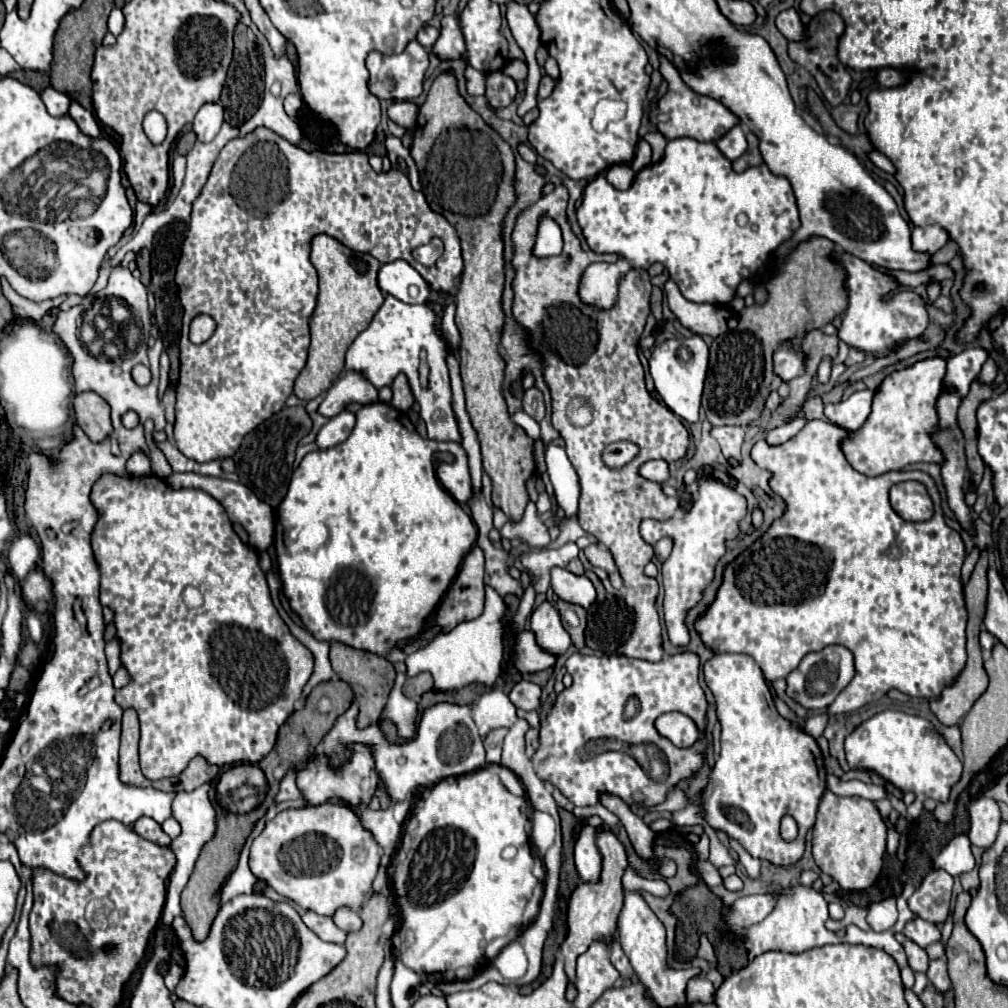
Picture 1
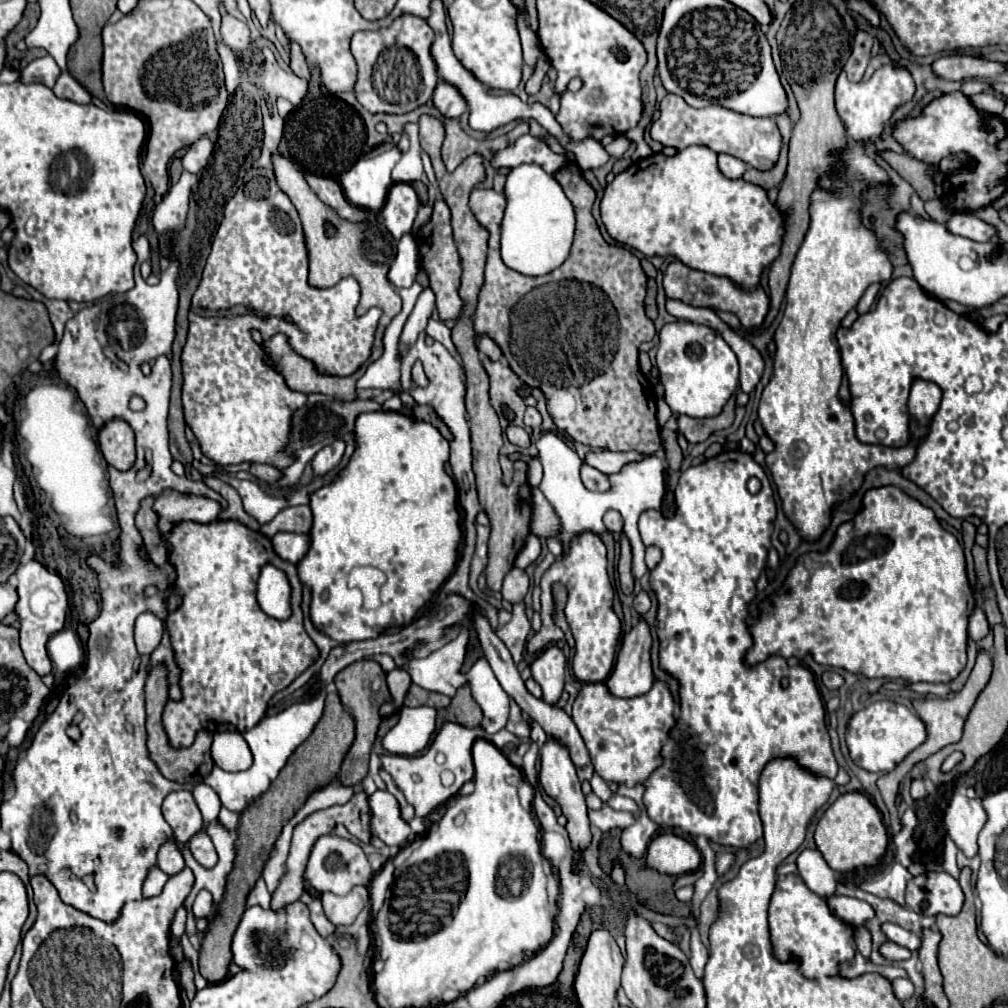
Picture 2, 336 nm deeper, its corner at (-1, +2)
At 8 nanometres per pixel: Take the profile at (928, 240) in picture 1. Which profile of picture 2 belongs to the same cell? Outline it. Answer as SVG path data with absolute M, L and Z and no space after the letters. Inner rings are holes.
M955 212L953 218L947 222L947 228L953 234L971 238L971 240L979 240L979 242L989 242L995 236L995 226L977 218L971 212Z

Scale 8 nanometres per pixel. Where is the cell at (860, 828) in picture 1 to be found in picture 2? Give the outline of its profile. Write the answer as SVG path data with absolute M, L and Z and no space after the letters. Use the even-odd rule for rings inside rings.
M863 792L841 794L823 814L815 828L815 842L827 864L837 872L849 872L875 864L887 848L887 830L879 810Z

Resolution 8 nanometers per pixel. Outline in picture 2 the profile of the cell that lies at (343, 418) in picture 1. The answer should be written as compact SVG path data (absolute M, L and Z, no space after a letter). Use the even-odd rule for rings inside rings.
M337 440L331 446L325 446L323 450L319 450L315 454L315 458L311 460L313 474L315 476L325 476L327 472L331 472L341 462L343 452L345 452L345 442L341 442L341 440Z

